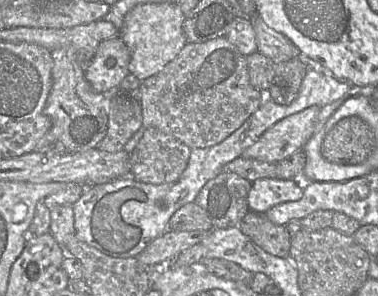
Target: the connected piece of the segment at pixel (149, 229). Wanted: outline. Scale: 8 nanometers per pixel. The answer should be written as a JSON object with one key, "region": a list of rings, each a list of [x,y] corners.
{"region":[[[307,70],[302,80],[297,98],[289,105],[280,105],[270,98],[266,98],[261,106],[221,143],[203,148],[191,149],[188,165],[183,171],[179,180],[174,183],[151,184],[136,180],[133,177],[120,177],[105,183],[90,185],[79,199],[73,204],[75,235],[88,245],[101,252],[116,258],[136,257],[148,244],[162,236],[169,229],[169,221],[172,215],[183,205],[195,202],[198,193],[203,186],[216,177],[223,168],[237,157],[241,156],[244,150],[252,146],[262,134],[278,121],[298,113],[310,106],[325,106],[338,99],[349,96],[351,86],[356,86],[347,80],[340,80],[335,76],[327,76],[314,70]]]}

